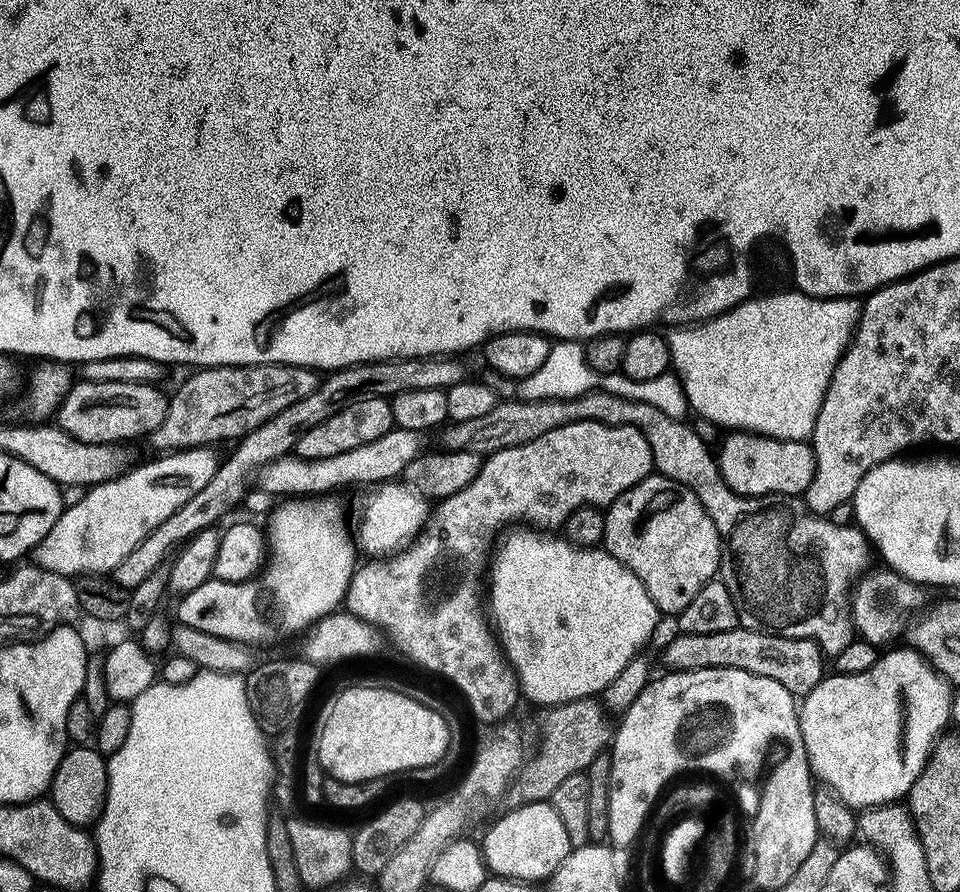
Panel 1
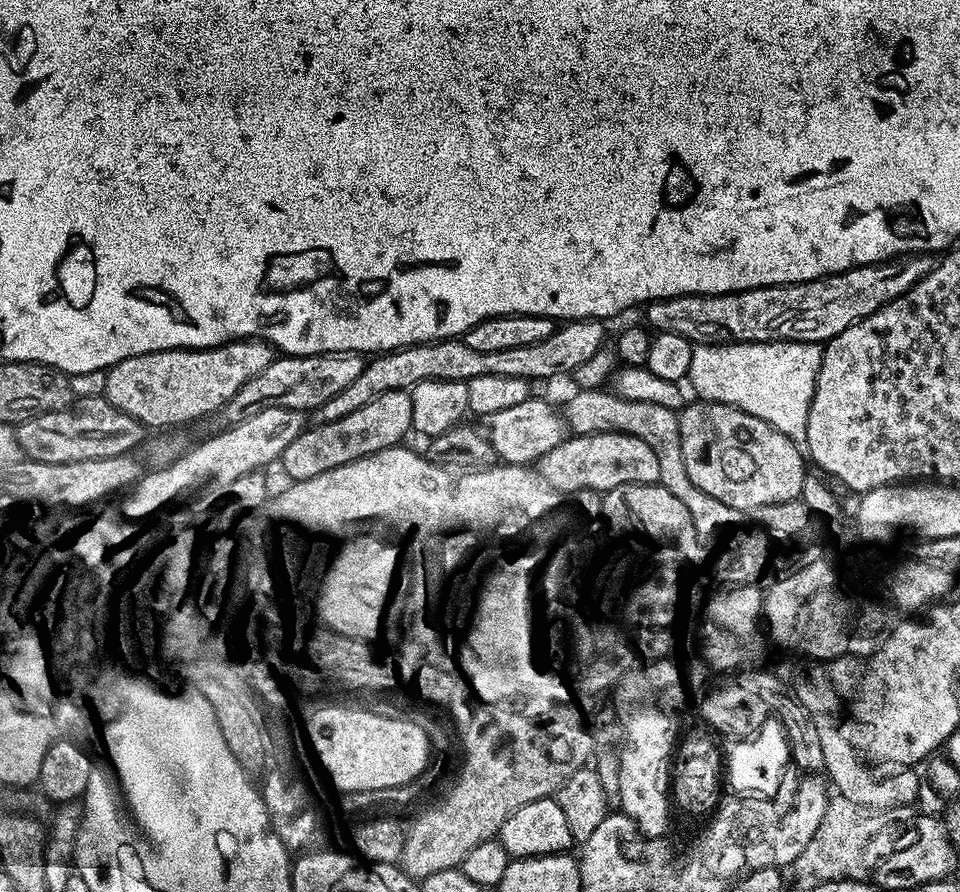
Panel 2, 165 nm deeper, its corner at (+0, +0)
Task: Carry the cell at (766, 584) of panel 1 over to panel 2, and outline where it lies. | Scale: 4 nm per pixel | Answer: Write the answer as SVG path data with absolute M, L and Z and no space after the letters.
M584 386L579 389L562 407L562 415L567 431L578 436L589 436L595 432L621 432L622 434L630 434L634 438L642 438L642 442L646 442L646 446L650 446L660 455L660 482L666 490L670 490L670 494L674 494L674 498L678 498L678 502L682 502L682 506L686 506L686 510L690 510L690 518L694 522L694 530L704 530L704 502L712 502L712 496L706 494L702 490L698 490L694 486L694 482L690 482L690 478L686 474L686 462L682 462L682 438L680 437L680 417L675 411L665 408L665 406L655 405L654 402L648 401L628 401L624 397L620 397L612 390L607 390L600 386Z

